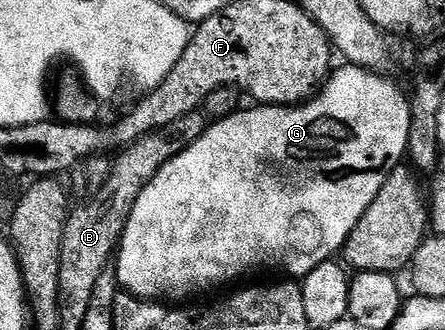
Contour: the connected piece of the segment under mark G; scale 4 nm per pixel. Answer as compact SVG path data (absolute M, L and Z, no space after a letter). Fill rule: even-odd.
M342 64L330 72L329 80L321 86L321 92L311 101L303 105L261 105L257 109L242 108L225 117L221 121L213 121L205 130L205 134L187 151L175 155L175 159L160 169L143 187L131 215L127 219L127 227L121 236L119 248L115 254L117 283L124 292L134 297L160 299L165 303L185 303L188 297L196 293L205 293L216 285L225 285L228 281L237 281L248 275L252 269L265 269L268 265L278 265L281 269L289 269L288 276L293 279L304 279L319 263L330 260L340 254L345 247L345 240L359 223L359 219L371 207L375 195L387 183L391 170L406 160L409 151L409 132L413 111L408 96L401 94L401 89L393 81L380 77L380 72L370 71L364 65Z

